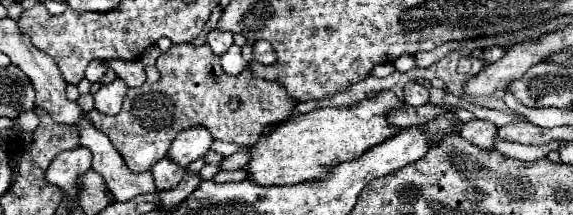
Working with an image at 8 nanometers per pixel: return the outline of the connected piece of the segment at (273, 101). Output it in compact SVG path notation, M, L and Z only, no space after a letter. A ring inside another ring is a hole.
M174 44L166 54L160 54L156 66L160 80L154 84L146 82L140 88L130 88L124 106L116 116L98 110L88 112L92 124L110 138L132 172L150 170L166 156L178 132L192 126L208 128L210 134L214 134L214 140L254 146L268 124L292 116L296 106L296 100L290 98L278 82L256 80L250 70L244 70L240 76L228 76L220 66L220 58L208 44L198 48L190 44ZM234 98L240 104L236 110L230 110L228 102Z

